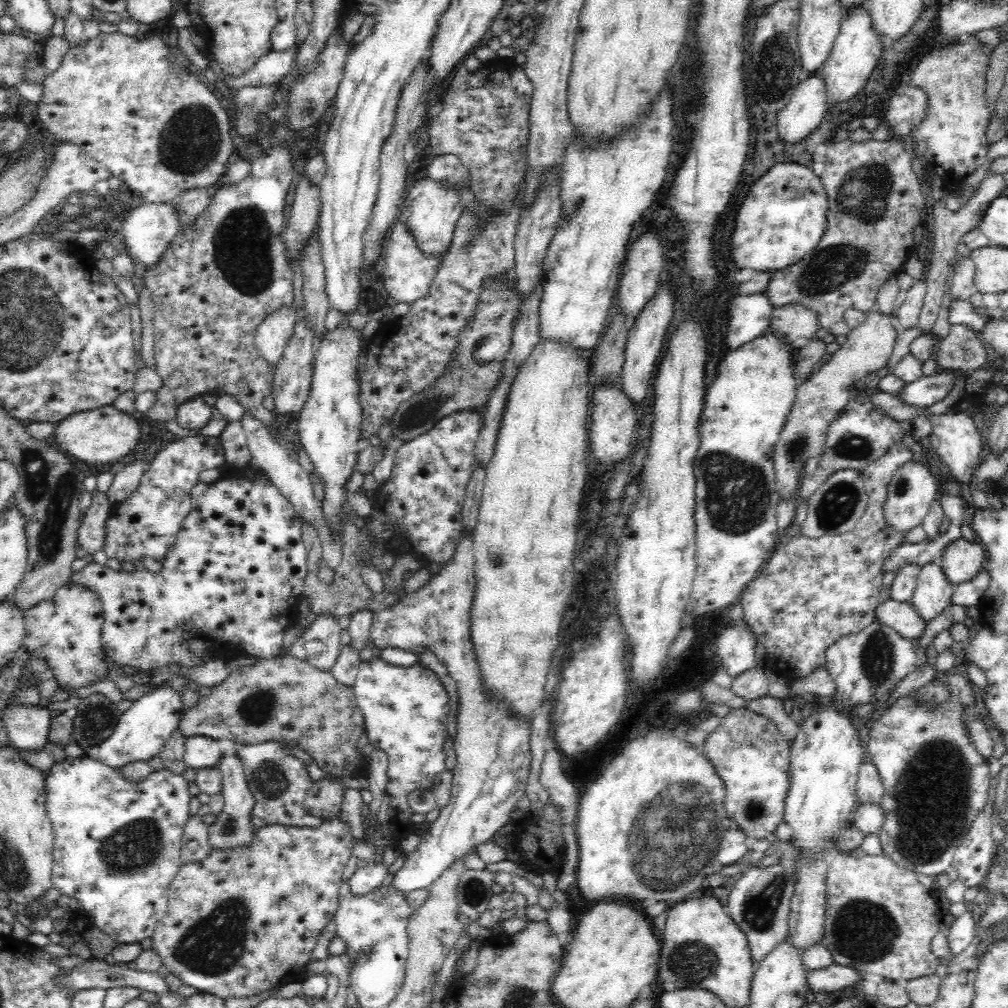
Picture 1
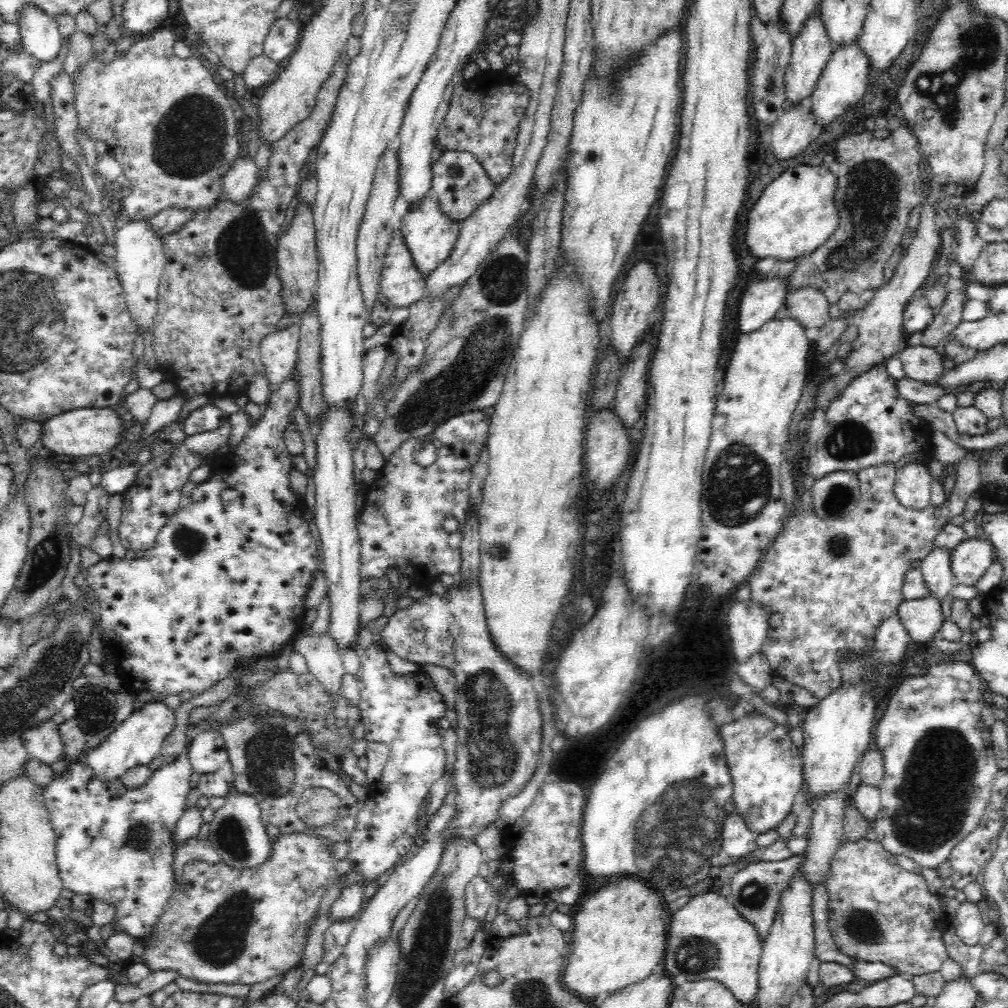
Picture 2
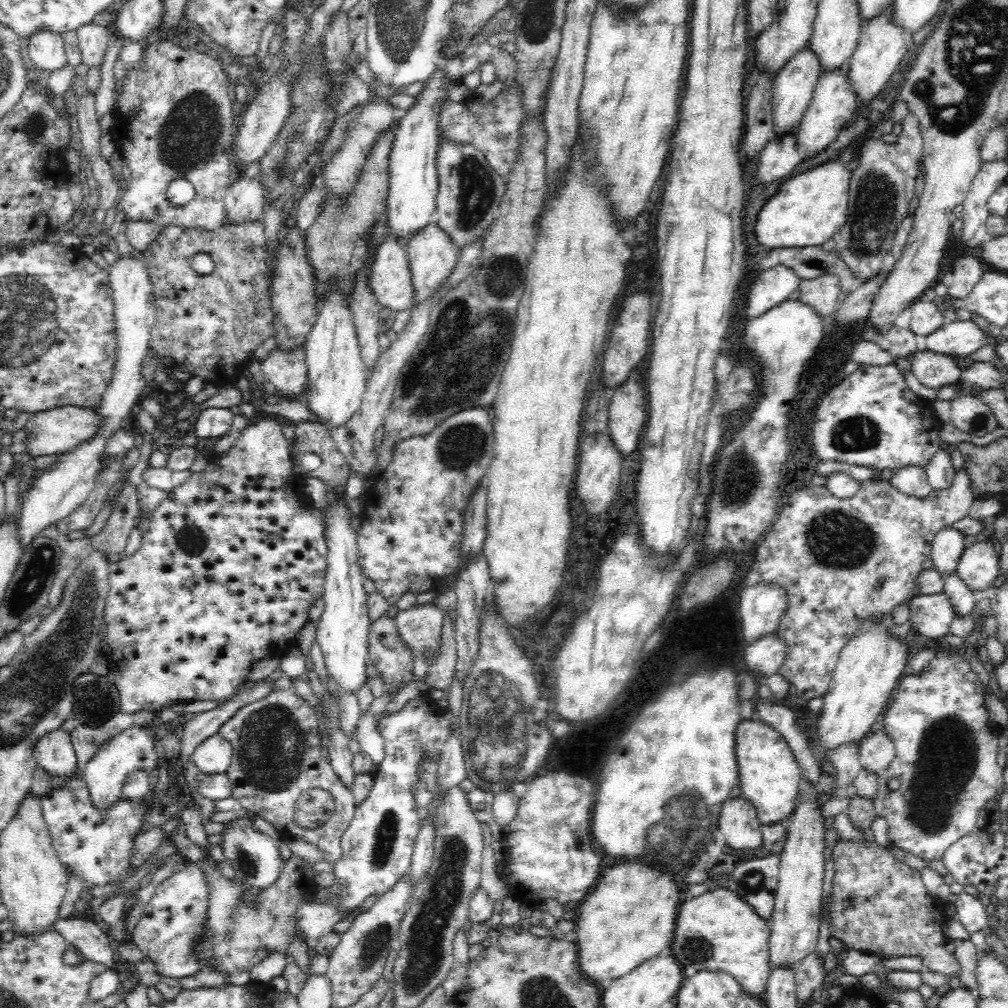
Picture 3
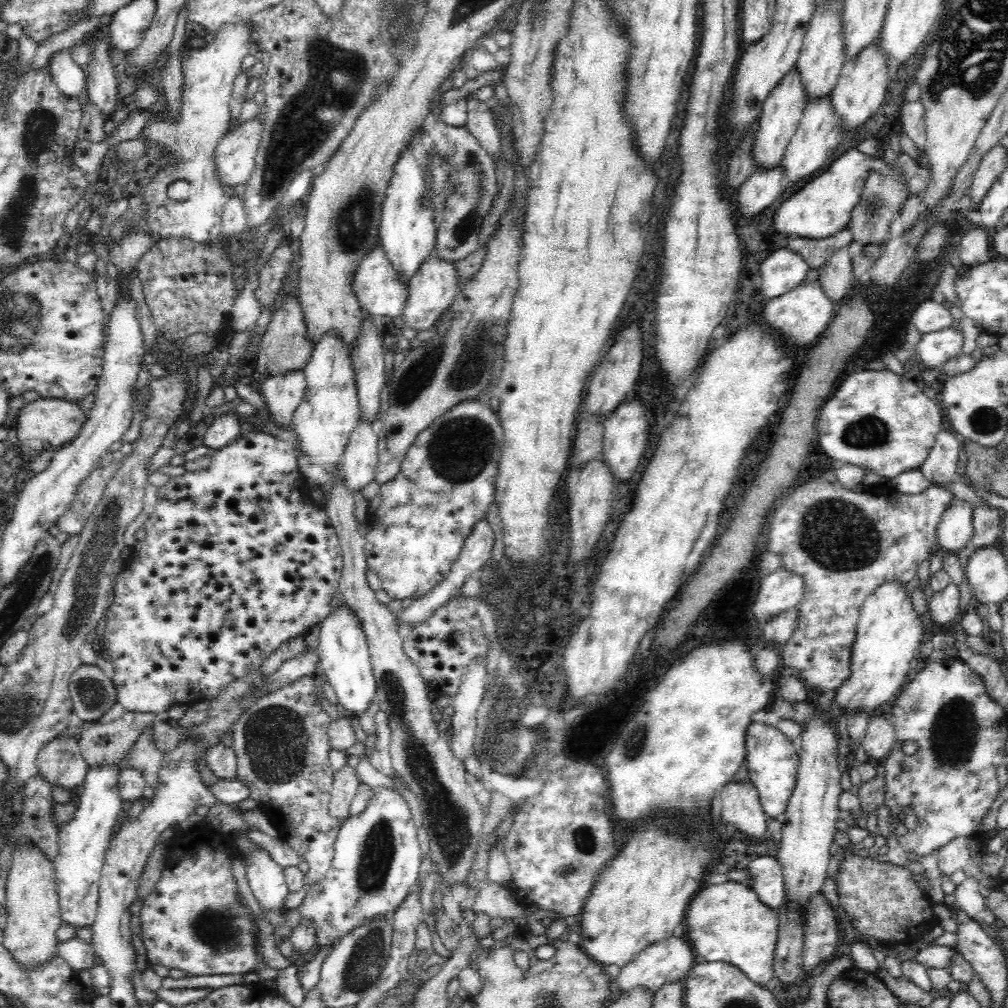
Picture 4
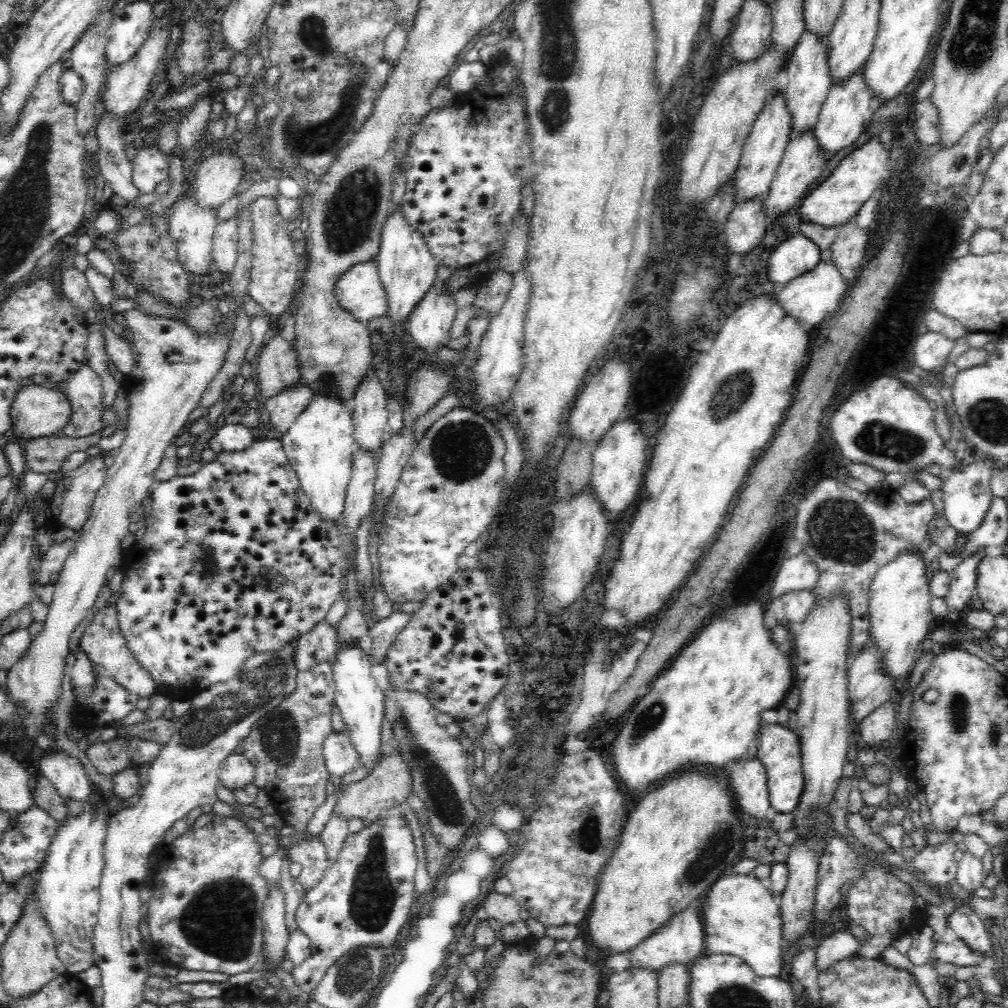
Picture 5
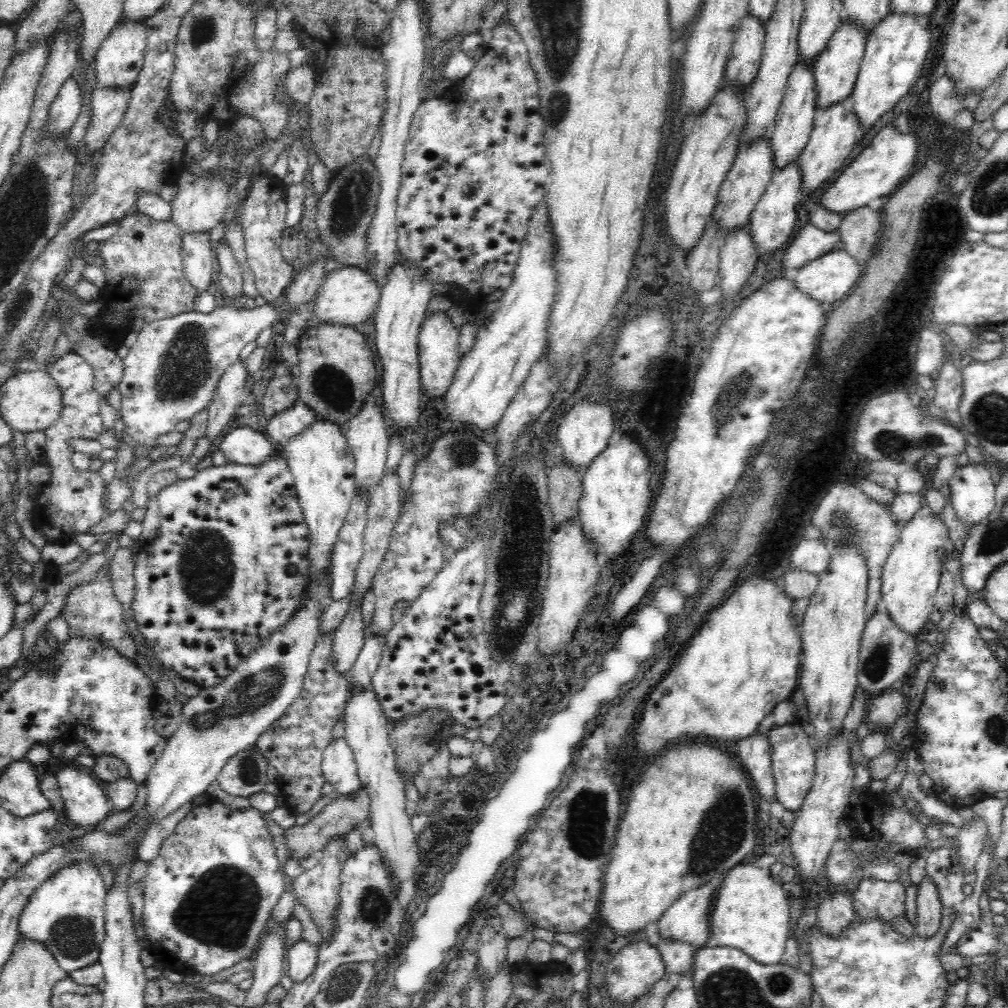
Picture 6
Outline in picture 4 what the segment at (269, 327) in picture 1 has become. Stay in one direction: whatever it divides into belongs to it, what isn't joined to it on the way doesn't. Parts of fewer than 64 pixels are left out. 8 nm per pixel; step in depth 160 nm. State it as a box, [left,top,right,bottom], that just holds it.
[261,368,306,424]

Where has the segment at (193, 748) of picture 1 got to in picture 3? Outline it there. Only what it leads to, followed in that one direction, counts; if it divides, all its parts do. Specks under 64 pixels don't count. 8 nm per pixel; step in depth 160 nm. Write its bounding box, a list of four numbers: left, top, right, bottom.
[192,733,231,774]

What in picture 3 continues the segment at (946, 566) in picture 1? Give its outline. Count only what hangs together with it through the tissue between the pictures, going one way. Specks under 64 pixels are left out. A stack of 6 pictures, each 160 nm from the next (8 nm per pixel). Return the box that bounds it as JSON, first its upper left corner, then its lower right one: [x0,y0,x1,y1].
[955,541,999,591]

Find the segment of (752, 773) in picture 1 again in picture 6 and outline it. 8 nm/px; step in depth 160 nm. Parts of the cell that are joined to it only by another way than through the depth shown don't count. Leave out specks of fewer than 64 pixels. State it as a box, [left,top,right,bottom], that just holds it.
[768,724,815,812]

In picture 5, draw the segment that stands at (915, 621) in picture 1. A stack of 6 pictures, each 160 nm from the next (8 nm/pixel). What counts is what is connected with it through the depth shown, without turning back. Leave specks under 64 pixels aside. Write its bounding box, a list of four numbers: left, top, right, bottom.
[944,552,985,612]

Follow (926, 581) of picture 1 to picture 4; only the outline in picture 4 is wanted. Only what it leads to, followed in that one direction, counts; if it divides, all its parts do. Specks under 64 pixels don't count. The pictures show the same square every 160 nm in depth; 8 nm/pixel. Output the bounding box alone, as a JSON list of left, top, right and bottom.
[937,499,973,556]

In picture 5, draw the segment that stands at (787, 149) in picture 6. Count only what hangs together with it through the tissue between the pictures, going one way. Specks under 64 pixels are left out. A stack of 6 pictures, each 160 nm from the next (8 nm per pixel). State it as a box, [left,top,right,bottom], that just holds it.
[785,30,834,137]

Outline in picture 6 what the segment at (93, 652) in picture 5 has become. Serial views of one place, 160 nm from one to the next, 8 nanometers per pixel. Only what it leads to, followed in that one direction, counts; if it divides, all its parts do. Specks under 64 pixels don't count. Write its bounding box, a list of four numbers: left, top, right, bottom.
[63,568,138,665]

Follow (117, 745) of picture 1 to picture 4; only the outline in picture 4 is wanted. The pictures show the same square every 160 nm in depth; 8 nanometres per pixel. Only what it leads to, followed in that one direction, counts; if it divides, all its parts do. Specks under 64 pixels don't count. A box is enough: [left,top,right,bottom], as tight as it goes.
[53,756,127,928]

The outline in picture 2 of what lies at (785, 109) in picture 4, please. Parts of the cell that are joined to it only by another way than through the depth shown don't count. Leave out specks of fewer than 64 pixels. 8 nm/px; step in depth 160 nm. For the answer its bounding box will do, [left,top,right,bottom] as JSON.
[784,6,836,108]

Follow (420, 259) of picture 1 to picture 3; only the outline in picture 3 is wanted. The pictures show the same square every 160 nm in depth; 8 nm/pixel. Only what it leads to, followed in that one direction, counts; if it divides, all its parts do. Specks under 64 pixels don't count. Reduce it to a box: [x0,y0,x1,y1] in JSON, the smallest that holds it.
[369,233,415,313]

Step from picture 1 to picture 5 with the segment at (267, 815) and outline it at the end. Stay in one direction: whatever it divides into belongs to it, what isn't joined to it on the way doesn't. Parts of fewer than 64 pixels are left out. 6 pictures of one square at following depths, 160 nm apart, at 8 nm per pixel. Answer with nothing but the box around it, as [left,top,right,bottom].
[240,661,335,894]

